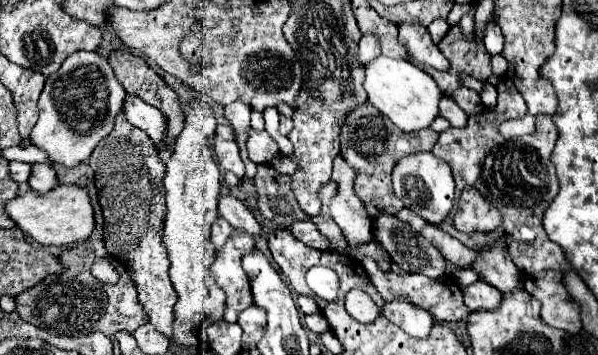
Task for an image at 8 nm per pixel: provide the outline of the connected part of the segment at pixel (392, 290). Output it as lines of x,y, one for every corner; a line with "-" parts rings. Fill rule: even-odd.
363,258
361,264
363,264
363,268
367,272
369,279
375,284
377,292
381,294
381,298
385,302
395,300
395,298
405,298
409,304
427,310
439,322
467,320
469,308
463,304
463,294
461,294
461,288
457,284
451,284
447,280
429,280
427,276
421,276
421,274
395,274
395,272
389,274
389,272
381,272
371,258

